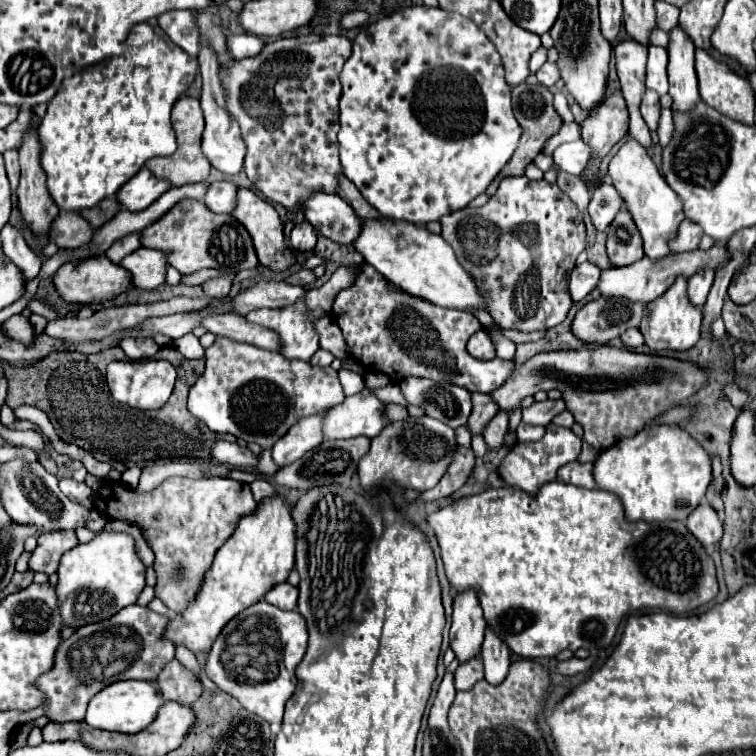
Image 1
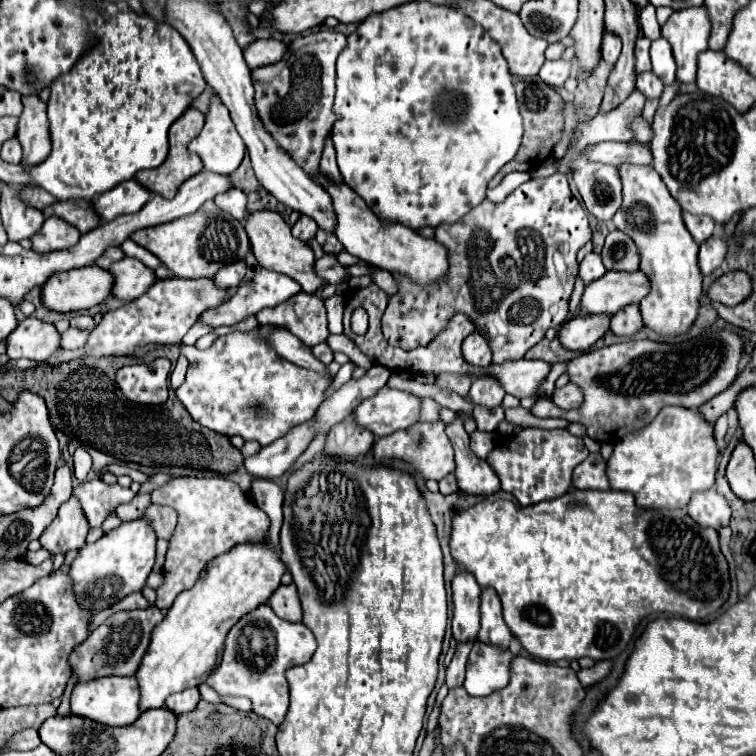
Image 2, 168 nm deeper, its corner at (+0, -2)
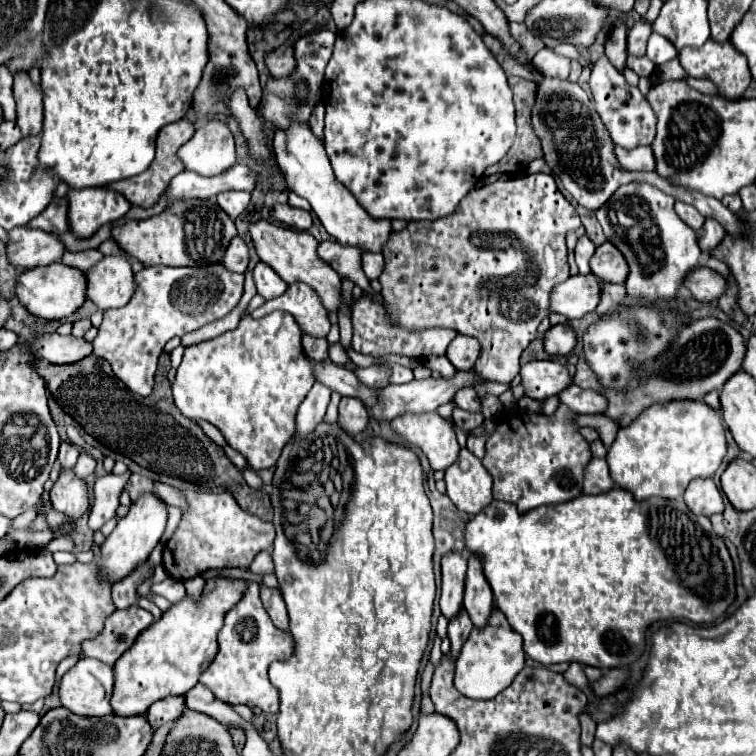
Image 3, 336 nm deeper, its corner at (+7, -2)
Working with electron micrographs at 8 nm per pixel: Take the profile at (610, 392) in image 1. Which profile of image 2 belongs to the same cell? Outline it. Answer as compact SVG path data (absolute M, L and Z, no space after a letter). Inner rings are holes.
M710 329L702 337L696 337L694 341L686 341L684 345L628 341L628 343L614 343L610 347L582 353L580 357L566 361L566 375L570 377L570 383L578 385L584 393L582 407L568 411L568 421L582 423L590 439L598 443L614 445L618 439L622 439L622 435L648 425L666 405L698 409L720 391L726 391L738 375L740 355L742 355L740 337L730 331L718 331L718 329Z

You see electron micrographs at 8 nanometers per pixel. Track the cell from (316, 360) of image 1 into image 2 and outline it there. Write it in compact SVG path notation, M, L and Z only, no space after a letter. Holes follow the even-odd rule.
M320 343L316 347L312 347L312 353L316 355L316 359L320 359L324 365L330 365L332 363L332 351L326 343Z

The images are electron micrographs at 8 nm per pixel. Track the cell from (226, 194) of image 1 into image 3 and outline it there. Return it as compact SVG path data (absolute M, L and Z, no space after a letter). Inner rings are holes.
M225 191L225 193L217 195L219 207L221 207L231 219L239 217L239 215L247 209L249 199L251 199L251 193L247 193L247 191Z

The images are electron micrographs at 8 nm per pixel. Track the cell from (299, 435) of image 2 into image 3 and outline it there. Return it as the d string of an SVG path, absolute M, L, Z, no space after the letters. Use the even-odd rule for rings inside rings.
M315 383L309 391L309 395L305 397L305 401L299 407L297 413L297 437L303 439L305 435L309 435L313 431L313 427L323 421L327 405L329 405L329 387L325 387L323 383Z

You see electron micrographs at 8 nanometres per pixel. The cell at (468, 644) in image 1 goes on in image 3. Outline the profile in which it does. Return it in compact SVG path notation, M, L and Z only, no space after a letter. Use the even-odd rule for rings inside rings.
M449 551L449 555L441 559L443 579L441 579L439 607L447 619L455 617L463 605L465 573L467 573L467 559L459 551Z

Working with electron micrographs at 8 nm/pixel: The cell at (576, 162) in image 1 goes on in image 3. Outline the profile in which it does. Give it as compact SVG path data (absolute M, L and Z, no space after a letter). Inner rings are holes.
M615 147L615 153L621 167L627 171L655 171L651 147L635 147L631 151L623 147Z

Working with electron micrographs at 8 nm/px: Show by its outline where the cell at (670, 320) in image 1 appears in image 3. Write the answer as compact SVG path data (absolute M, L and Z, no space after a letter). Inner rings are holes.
M629 183L619 187L613 197L595 211L607 241L611 241L627 259L627 293L639 295L643 301L675 297L685 275L699 265L701 249L697 247L697 233L675 215L673 203L673 197L653 185Z

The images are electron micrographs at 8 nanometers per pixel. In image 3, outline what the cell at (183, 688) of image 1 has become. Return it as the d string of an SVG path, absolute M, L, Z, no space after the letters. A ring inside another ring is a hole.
M165 697L165 699L161 699L161 701L157 701L157 703L153 703L149 707L149 711L147 711L149 725L153 729L157 729L157 727L161 727L165 723L171 723L171 721L181 717L183 709L185 709L183 697Z

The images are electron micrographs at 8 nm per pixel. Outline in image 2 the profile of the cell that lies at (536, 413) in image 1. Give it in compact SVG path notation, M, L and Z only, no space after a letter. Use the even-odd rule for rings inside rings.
M568 383L566 387L562 389L554 389L554 395L552 395L552 401L560 407L560 409L576 409L582 405L582 391Z

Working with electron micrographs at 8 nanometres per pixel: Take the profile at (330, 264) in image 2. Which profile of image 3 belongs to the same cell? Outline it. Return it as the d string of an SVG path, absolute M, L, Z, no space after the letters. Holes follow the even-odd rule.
M323 241L319 245L319 255L325 259L341 277L349 277L355 285L359 285L363 291L369 285L367 275L361 269L361 247L341 247L337 241Z

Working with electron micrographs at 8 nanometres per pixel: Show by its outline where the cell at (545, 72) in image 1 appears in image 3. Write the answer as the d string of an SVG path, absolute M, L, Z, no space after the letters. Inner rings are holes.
M543 47L541 51L537 51L537 55L533 57L533 65L549 75L549 77L559 77L559 79L567 79L569 77L569 69L571 69L571 59L555 53L549 47Z

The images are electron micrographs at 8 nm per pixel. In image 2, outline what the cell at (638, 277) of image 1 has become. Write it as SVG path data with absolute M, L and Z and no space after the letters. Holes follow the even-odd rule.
M608 271L604 277L586 285L580 305L588 313L614 315L626 305L640 303L640 299L644 299L648 291L650 291L650 283L644 273Z

